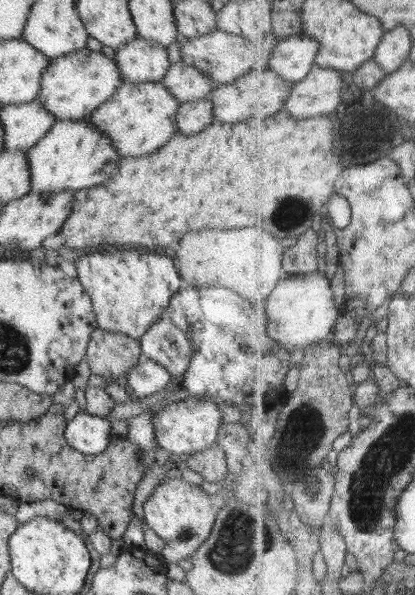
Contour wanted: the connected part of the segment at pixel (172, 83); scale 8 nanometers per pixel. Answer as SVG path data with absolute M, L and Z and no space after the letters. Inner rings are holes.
M178 61L172 63L161 80L166 90L180 103L202 100L214 90L212 76L202 74L196 66Z

